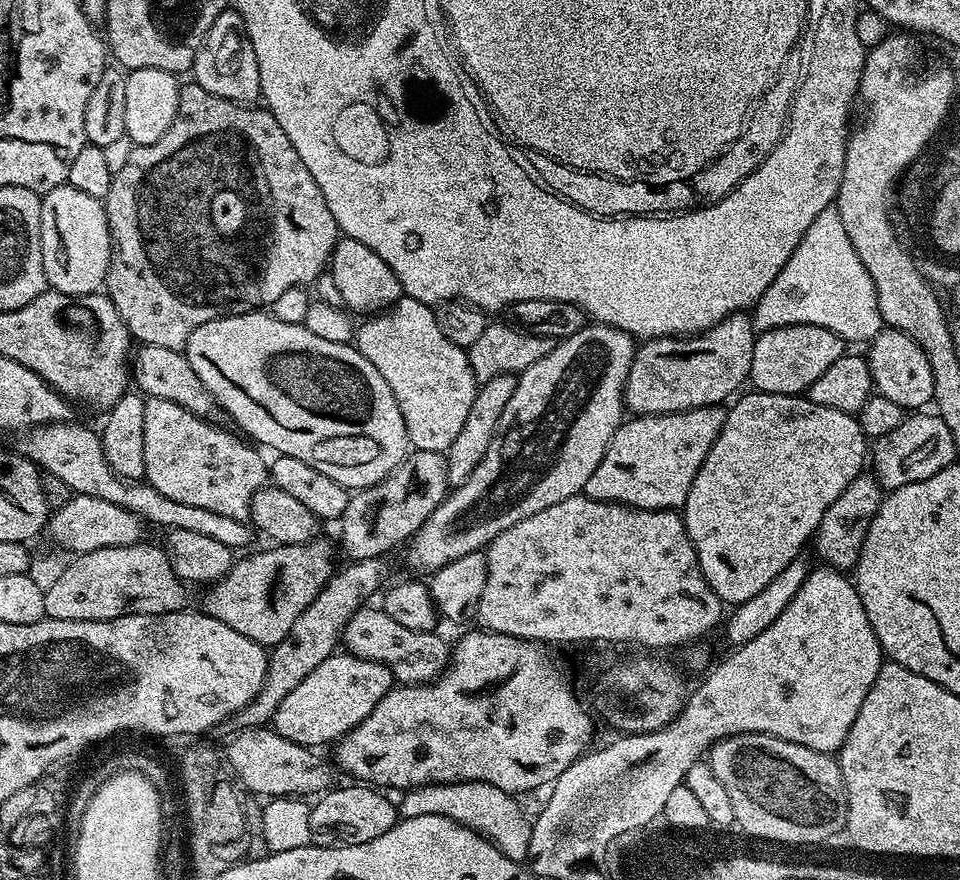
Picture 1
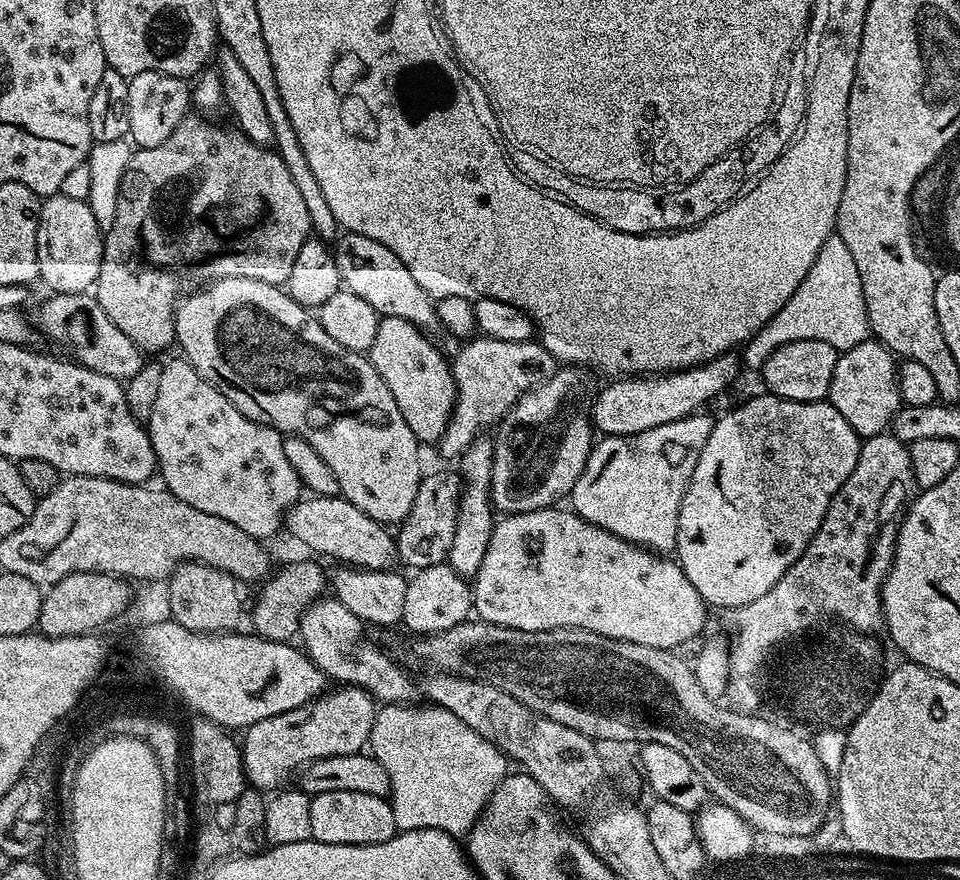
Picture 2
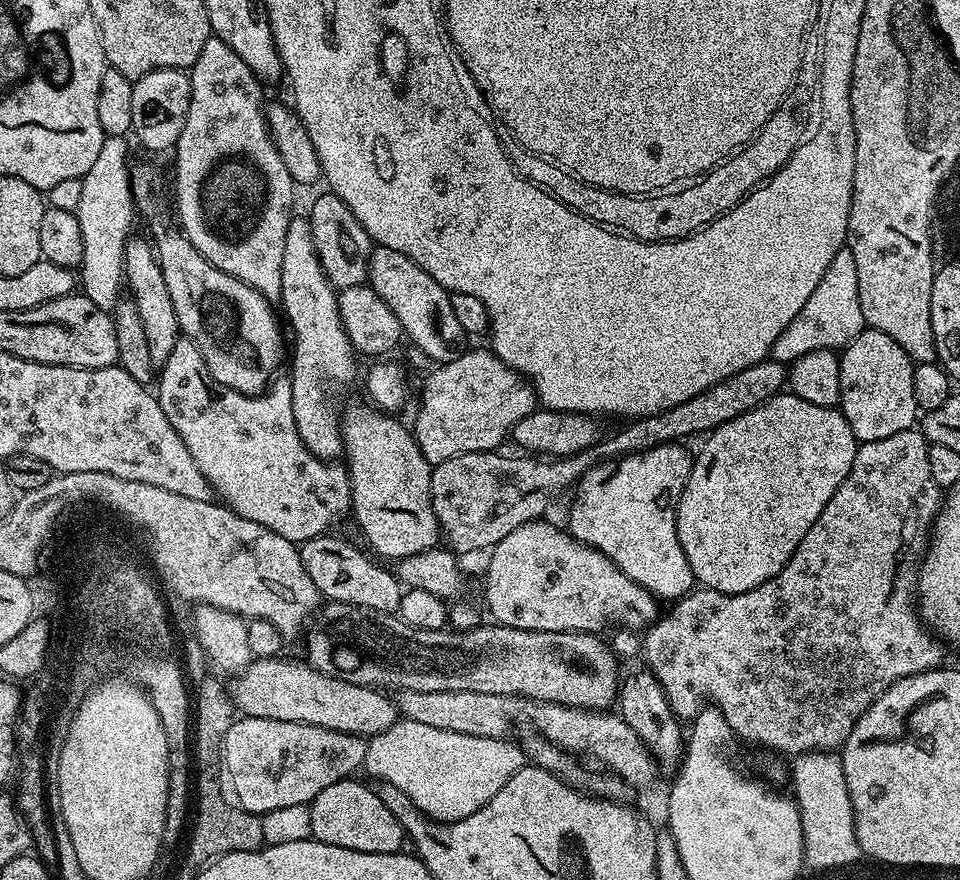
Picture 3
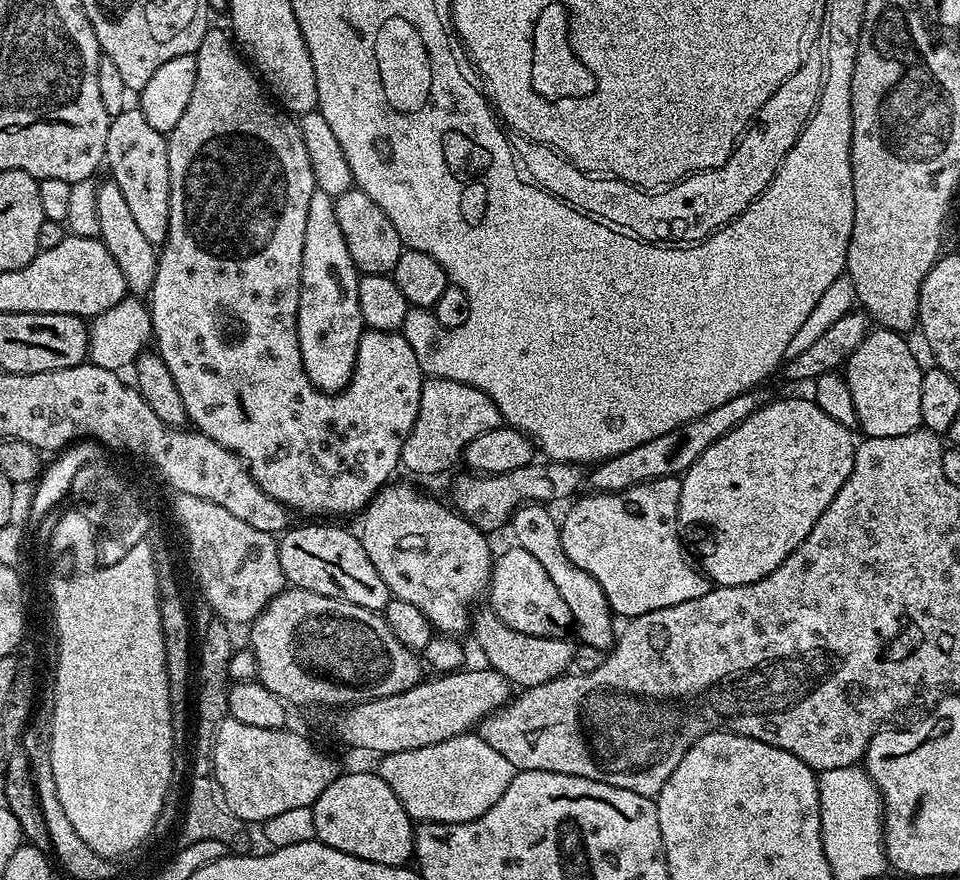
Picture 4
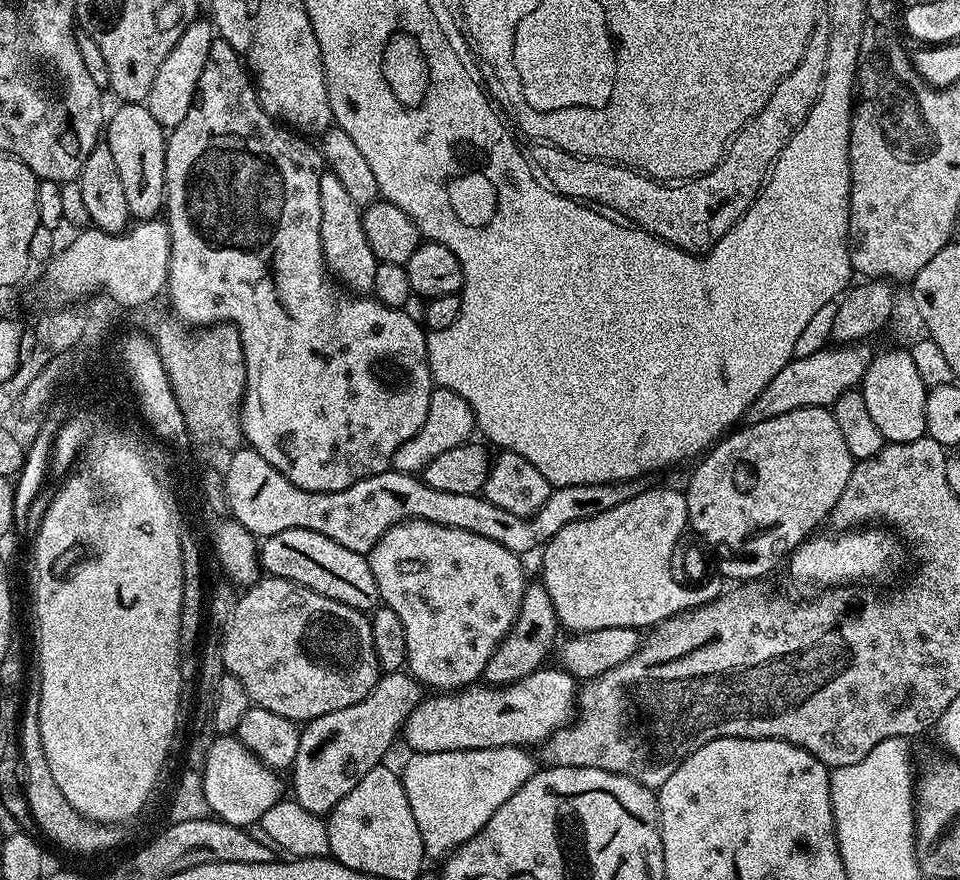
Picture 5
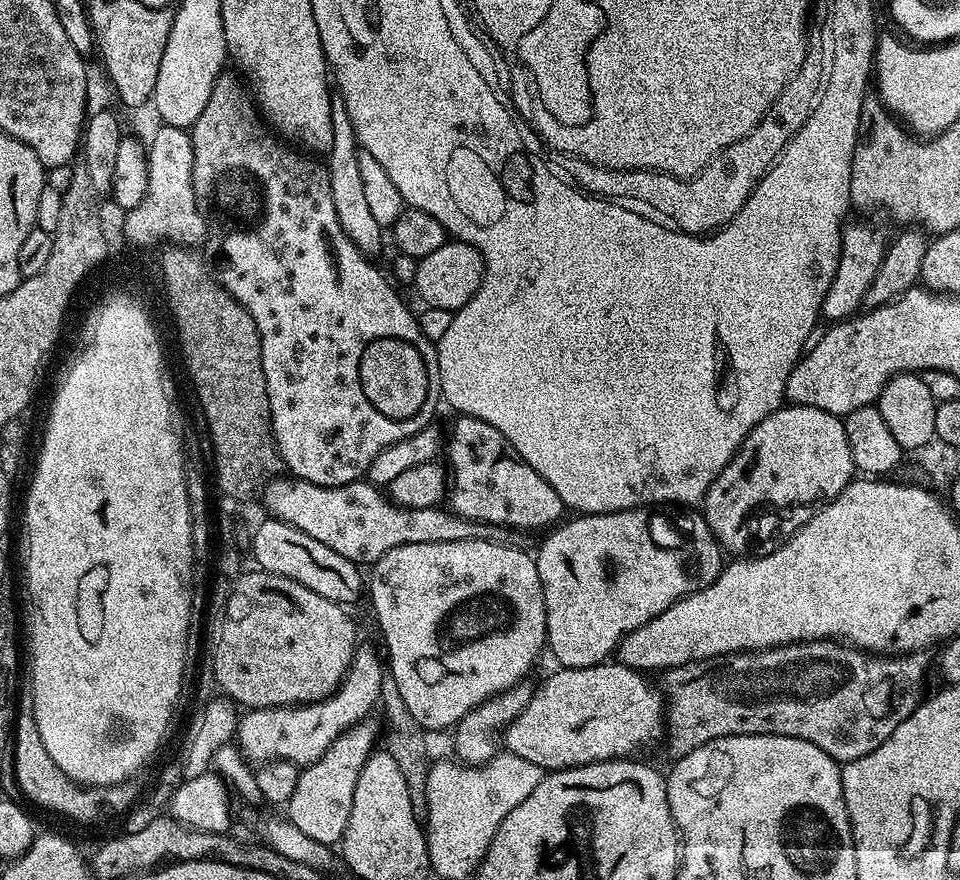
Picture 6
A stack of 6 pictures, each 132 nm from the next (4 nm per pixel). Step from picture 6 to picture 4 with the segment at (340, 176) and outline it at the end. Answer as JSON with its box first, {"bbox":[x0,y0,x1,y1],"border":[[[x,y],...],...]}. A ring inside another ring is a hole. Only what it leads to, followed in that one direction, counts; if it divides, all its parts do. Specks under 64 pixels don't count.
{"bbox":[298,190,366,392],"border":[[[317,190],[310,198],[306,213],[306,242],[302,242],[302,278],[298,298],[298,342],[302,354],[302,366],[310,382],[321,392],[339,392],[352,381],[352,371],[358,358],[358,346],[366,331],[362,310],[358,310],[358,282],[361,273],[354,258],[350,258],[350,246],[342,238],[342,226],[338,226],[338,214],[334,214],[335,199]]]}

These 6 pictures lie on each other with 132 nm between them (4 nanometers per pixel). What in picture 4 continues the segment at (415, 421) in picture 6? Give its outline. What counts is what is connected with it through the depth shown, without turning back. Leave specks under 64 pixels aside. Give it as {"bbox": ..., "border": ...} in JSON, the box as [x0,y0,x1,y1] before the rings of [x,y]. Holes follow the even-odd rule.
{"bbox":[150,26,426,518],"border":[[[210,26],[203,35],[202,43],[198,50],[194,53],[196,57],[196,74],[194,91],[190,96],[190,102],[187,103],[186,111],[178,118],[178,126],[174,126],[174,130],[167,133],[168,141],[168,161],[170,162],[170,214],[168,215],[168,238],[164,241],[158,252],[156,261],[156,273],[154,274],[154,286],[150,293],[150,311],[152,313],[152,334],[154,337],[154,348],[163,360],[166,366],[170,368],[171,377],[174,378],[174,383],[178,388],[179,394],[182,396],[182,402],[185,403],[185,410],[188,414],[188,420],[191,427],[197,432],[201,432],[203,436],[209,436],[214,442],[218,442],[223,448],[229,448],[235,456],[239,456],[248,466],[248,472],[258,482],[258,486],[262,486],[262,490],[266,490],[266,494],[270,494],[270,498],[274,498],[285,508],[293,513],[305,512],[305,517],[308,518],[336,518],[332,516],[348,516],[351,512],[359,513],[361,509],[367,506],[371,500],[376,497],[376,493],[381,488],[385,487],[393,479],[392,471],[395,468],[401,467],[400,455],[402,454],[402,446],[406,442],[406,438],[410,434],[410,430],[414,426],[414,422],[418,418],[418,410],[420,409],[420,399],[422,398],[422,386],[426,379],[424,372],[418,366],[418,358],[416,357],[417,349],[410,341],[404,337],[403,331],[398,332],[374,332],[371,330],[365,331],[363,338],[358,346],[358,358],[356,365],[352,371],[352,381],[339,392],[321,392],[319,388],[315,388],[310,382],[310,378],[306,374],[306,370],[302,366],[302,354],[300,353],[300,343],[298,342],[298,298],[300,297],[300,279],[302,278],[302,242],[306,242],[306,213],[310,207],[310,198],[318,190],[316,187],[316,179],[314,178],[314,170],[310,166],[310,154],[306,154],[306,142],[302,142],[302,134],[300,133],[300,125],[295,119],[284,110],[278,107],[267,94],[260,78],[255,74],[251,65],[243,58],[243,55],[238,51],[235,41],[231,35],[224,29]],[[224,316],[237,316],[244,325],[240,328],[240,340],[227,340],[224,337]]]}

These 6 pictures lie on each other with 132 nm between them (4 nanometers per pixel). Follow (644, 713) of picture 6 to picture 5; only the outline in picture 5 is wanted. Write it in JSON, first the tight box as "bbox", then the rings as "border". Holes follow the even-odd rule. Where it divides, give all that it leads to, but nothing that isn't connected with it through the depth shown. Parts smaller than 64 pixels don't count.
{"bbox":[402,666,578,752],"border":[[[545,666],[512,684],[489,686],[477,682],[459,690],[444,690],[439,694],[428,694],[404,723],[402,740],[409,744],[412,752],[453,752],[454,750],[486,750],[502,746],[539,746],[557,730],[565,728],[573,719],[578,708],[578,681],[575,676],[565,672],[563,667]]]}

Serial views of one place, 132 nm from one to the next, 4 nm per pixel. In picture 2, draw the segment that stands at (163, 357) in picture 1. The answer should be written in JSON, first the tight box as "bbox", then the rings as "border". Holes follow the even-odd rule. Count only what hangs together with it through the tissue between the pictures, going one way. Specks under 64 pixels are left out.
{"bbox":[34,292,146,382],"border":[[[58,292],[49,295],[49,300],[40,304],[40,309],[34,316],[34,324],[44,336],[49,336],[56,344],[61,344],[75,363],[83,368],[94,370],[98,374],[106,374],[110,378],[126,382],[138,374],[146,363],[145,353],[122,330],[118,330],[114,323],[106,316],[95,295],[88,292],[66,294]]]}

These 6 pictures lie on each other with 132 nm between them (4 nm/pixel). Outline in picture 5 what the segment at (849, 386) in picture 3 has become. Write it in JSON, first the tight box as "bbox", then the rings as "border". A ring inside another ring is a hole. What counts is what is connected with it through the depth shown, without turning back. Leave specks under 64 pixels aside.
{"bbox":[858,348,928,444],"border":[[[892,348],[889,352],[877,351],[868,362],[864,379],[858,385],[872,421],[882,430],[889,444],[914,442],[926,434],[926,398],[928,388],[922,382],[908,350]]]}

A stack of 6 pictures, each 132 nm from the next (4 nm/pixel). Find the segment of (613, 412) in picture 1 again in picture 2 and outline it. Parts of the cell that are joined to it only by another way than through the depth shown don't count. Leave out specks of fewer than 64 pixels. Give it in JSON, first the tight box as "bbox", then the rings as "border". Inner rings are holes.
{"bbox":[490,366,593,513],"border":[[[560,366],[554,375],[529,392],[501,418],[494,432],[494,470],[490,503],[497,513],[533,512],[553,507],[569,495],[592,453],[593,373],[583,366]]]}

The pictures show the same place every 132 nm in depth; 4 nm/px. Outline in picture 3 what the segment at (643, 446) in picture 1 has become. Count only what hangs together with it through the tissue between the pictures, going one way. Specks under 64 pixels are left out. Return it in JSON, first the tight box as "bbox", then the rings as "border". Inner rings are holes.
{"bbox":[567,442,694,601],"border":[[[669,442],[665,444],[658,444],[653,448],[645,450],[645,452],[630,453],[625,456],[616,458],[609,458],[604,461],[603,464],[596,464],[593,468],[588,469],[584,473],[584,477],[580,479],[580,483],[575,485],[574,493],[576,492],[576,501],[572,504],[572,509],[568,512],[568,528],[567,531],[570,533],[573,540],[580,541],[581,544],[587,544],[589,548],[603,552],[612,563],[617,564],[621,570],[626,573],[631,580],[639,584],[641,588],[652,593],[657,598],[663,598],[675,601],[677,598],[683,597],[685,594],[693,591],[694,588],[694,577],[690,566],[688,565],[688,559],[686,554],[682,550],[682,546],[678,542],[676,537],[676,503],[680,501],[680,495],[684,492],[684,483],[688,480],[689,474],[692,472],[693,457],[688,456],[688,452],[683,448],[683,443],[680,442]]]}

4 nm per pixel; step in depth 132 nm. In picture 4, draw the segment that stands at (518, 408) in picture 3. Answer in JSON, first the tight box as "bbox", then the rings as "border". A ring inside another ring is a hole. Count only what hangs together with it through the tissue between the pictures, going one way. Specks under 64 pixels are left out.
{"bbox":[400,379,501,476],"border":[[[425,379],[418,418],[402,446],[400,463],[416,476],[432,476],[444,472],[452,463],[459,461],[464,448],[478,434],[501,427],[499,409],[485,392],[453,380]]]}

